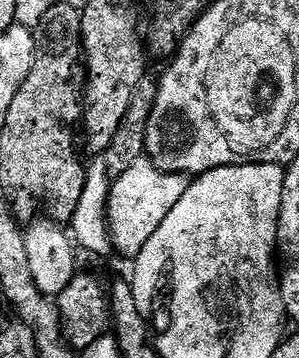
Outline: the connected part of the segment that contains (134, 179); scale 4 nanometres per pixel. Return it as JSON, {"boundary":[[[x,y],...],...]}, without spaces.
{"boundary":[[[142,157],[128,164],[122,170],[125,172],[118,179],[116,176],[112,180],[109,189],[108,226],[112,239],[112,250],[116,254],[137,256],[143,249],[143,245],[147,245],[147,241],[151,237],[155,237],[155,229],[159,229],[159,225],[163,225],[163,221],[167,221],[167,213],[171,213],[171,209],[175,209],[175,205],[179,205],[179,197],[183,197],[183,193],[187,193],[191,182],[190,176],[168,170],[156,162],[154,162],[155,164],[148,163],[147,160],[148,158]]]}

